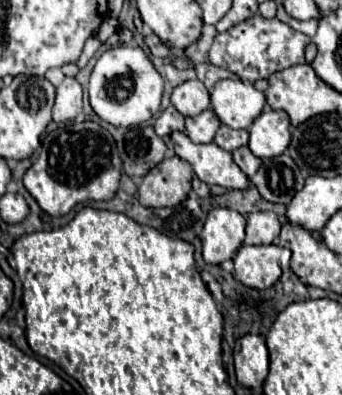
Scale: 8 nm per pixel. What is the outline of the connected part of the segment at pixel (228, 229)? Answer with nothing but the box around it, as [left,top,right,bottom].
[201,209,245,265]

